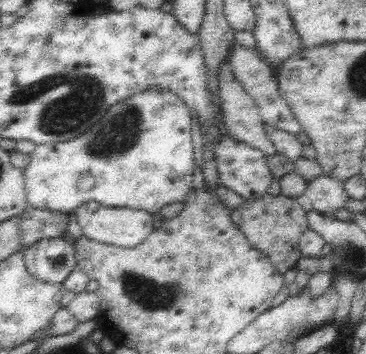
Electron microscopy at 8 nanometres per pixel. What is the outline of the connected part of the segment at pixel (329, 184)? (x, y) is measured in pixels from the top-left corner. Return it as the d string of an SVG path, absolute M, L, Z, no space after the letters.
M326 174L310 181L306 196L312 204L312 210L333 218L335 211L344 208L349 199L344 181L333 179Z

